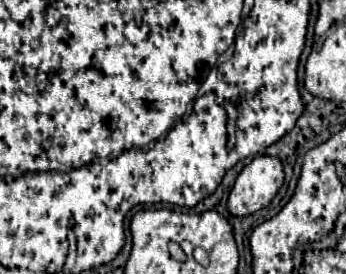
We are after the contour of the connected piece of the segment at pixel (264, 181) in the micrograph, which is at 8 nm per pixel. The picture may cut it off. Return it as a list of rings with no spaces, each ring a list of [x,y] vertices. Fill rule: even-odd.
[[[254,157],[240,175],[228,195],[228,211],[232,215],[252,215],[266,207],[284,183],[282,163],[276,157]]]

